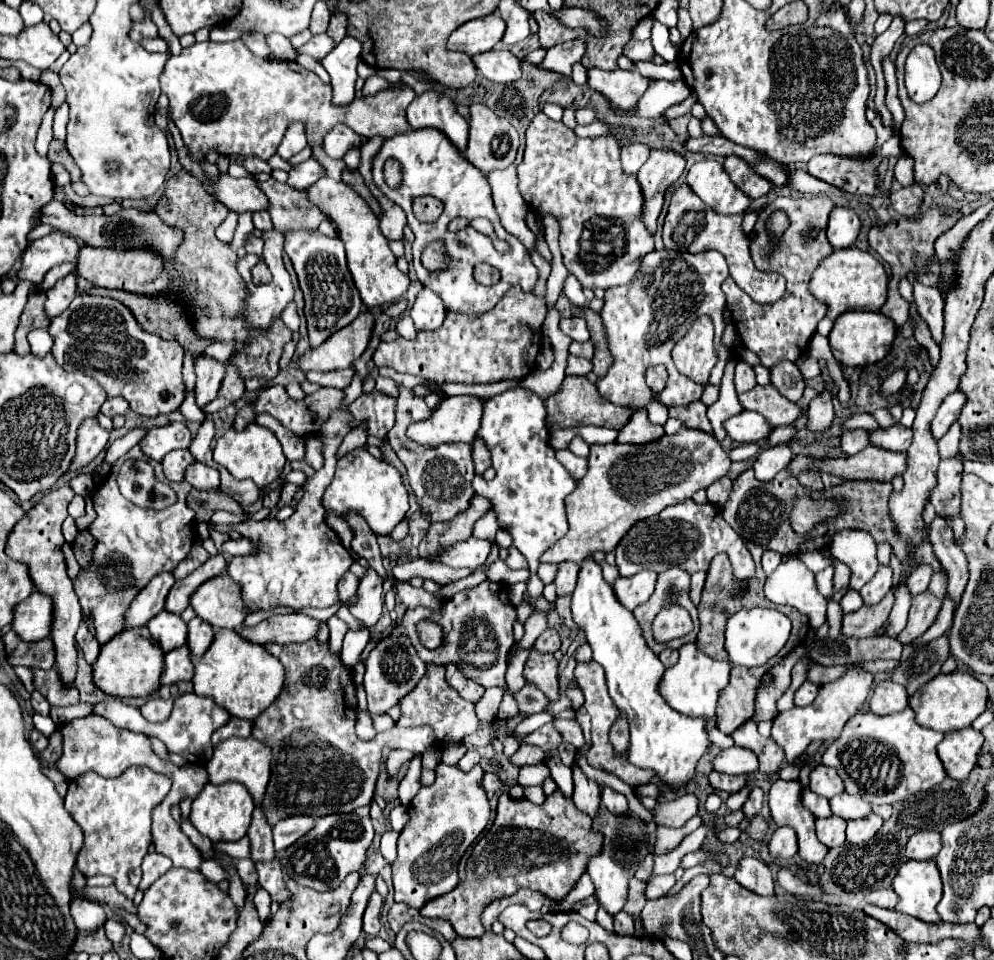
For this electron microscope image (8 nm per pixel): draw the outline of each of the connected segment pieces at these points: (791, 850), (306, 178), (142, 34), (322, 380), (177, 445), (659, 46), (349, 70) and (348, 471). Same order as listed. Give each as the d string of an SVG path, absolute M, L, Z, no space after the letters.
M778 827L774 831L774 835L770 837L770 841L768 841L768 849L770 849L772 857L790 859L798 851L794 829L790 829L790 827Z
M308 159L308 161L304 161L304 163L300 163L300 165L296 165L296 167L290 169L286 183L292 189L302 191L302 189L314 185L322 175L324 175L322 167L318 167L318 163L314 163L314 159Z
M144 9L144 13L146 13L146 19L142 21L142 23L134 23L134 27L132 27L132 31L130 31L130 37L134 39L134 41L144 41L144 39L154 39L154 37L158 37L158 29L156 29L156 25L152 23L152 19L150 19L150 11L146 11Z
M336 369L330 373L320 373L320 371L310 371L306 373L306 379L312 383L318 383L322 387L336 387L336 389L346 389L352 381L354 369Z
M172 423L164 427L154 427L148 431L144 441L140 443L144 455L154 461L162 461L166 453L174 449L188 449L192 443L192 435L184 423Z
M654 19L654 27L652 27L652 47L656 51L656 55L660 55L666 62L676 61L679 57L679 51L670 43L668 39L668 27L662 25L660 21Z
M344 37L344 41L322 59L324 69L332 79L332 95L334 95L332 99L334 105L338 107L346 107L354 99L354 83L358 79L356 65L360 63L360 55L358 55L360 49L362 47L358 39Z
M360 447L360 449L346 453L338 461L336 475L324 491L324 505L328 509L332 509L336 515L342 515L342 513L354 509L364 519L368 519L370 528L376 535L390 535L392 529L408 513L408 491L406 491L396 467L392 467L386 461L374 459L366 451L366 447Z

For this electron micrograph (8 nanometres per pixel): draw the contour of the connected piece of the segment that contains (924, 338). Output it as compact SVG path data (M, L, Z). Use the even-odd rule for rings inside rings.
M918 317L918 321L916 321L914 339L916 339L916 341L918 341L926 351L928 351L930 365L932 365L932 367L936 367L936 365L938 365L938 361L940 361L940 345L932 339L930 329L928 329L928 325L926 325L926 321L924 321L924 319L920 319L920 317Z

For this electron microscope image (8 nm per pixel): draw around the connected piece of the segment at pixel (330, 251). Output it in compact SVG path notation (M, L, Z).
M288 231L284 237L284 251L292 259L306 301L304 315L308 321L310 345L316 347L318 343L324 343L334 331L352 323L362 311L362 301L346 267L344 245L338 237L326 237L320 231Z

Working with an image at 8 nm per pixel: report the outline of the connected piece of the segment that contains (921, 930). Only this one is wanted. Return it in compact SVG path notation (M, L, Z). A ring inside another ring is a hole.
M868 903L862 905L862 911L870 915L872 919L880 921L882 925L886 925L888 929L892 929L896 935L900 935L908 943L938 943L940 939L946 939L946 937L960 937L970 943L978 941L976 923L964 923L964 925L946 923L946 921L924 923L920 919L898 913L894 909L882 909L882 907L874 907Z

